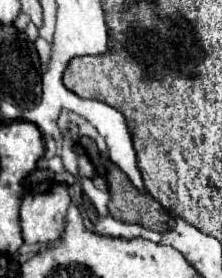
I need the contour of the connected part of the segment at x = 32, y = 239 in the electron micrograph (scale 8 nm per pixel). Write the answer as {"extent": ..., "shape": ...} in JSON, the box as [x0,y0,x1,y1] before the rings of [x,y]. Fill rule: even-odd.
{"extent":[21,182,71,244],"shape":[[[43,182],[21,204],[21,234],[25,244],[49,244],[65,230],[65,212],[71,204],[65,184]]]}

